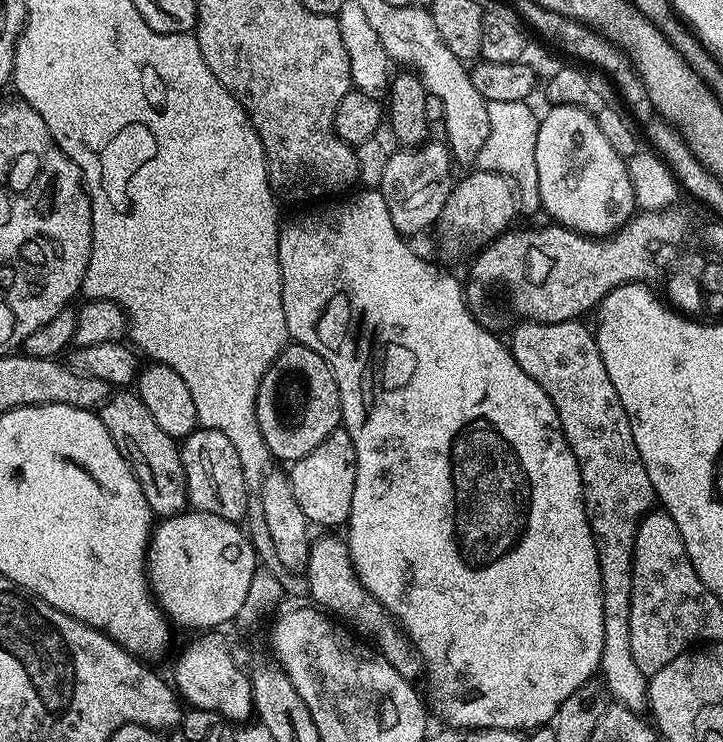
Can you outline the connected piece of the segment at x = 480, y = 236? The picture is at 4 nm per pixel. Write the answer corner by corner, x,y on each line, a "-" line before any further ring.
472,170
469,176
464,176
452,185
452,193
442,210
438,221
438,229
444,235
444,248
448,252
456,252
460,248
459,236
468,236
468,240
475,246
483,245
486,241
495,239
501,232
511,225
511,220
518,216
518,193
513,181
500,172
482,172

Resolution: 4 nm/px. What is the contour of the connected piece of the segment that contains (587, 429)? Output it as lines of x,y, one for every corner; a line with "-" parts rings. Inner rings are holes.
580,320
566,322
550,322
534,324
520,322
511,329
510,347
512,356
546,390
546,394
554,402
558,410
560,425
564,431
566,442
580,463
580,473
584,483
584,509
588,515
588,525
596,543
598,566
602,578
602,614
604,615
604,633
602,634
602,654
600,655
599,675
608,690
609,697
631,712
643,713
648,708
649,677
638,670
634,663
634,654
630,651
630,594
632,593
632,551
634,538
641,518
653,511
656,492
650,482
650,474
646,474
646,466
638,454
638,446
634,446
634,434
630,430
630,422
622,402
618,398
618,390
614,390
614,382
610,382
610,374
606,374
606,366
602,366
602,354
596,345
596,338
591,327
588,328

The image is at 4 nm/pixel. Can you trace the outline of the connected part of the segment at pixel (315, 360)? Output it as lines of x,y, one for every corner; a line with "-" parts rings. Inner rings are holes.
292,342
274,358
258,386
258,430
277,461
300,460
341,427
340,391
330,366
314,350

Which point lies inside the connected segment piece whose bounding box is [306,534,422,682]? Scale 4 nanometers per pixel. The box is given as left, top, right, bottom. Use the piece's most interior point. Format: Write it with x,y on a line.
331,579

